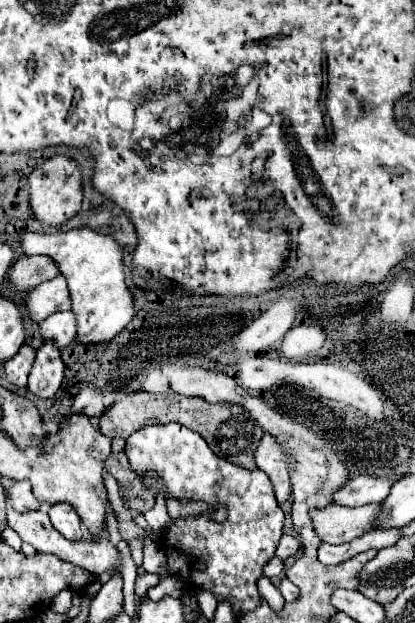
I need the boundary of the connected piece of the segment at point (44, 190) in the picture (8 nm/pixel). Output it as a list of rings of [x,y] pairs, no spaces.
[[[58,154],[58,156],[48,158],[42,166],[38,166],[28,176],[28,186],[30,186],[30,196],[28,196],[30,212],[44,226],[50,226],[50,228],[64,226],[64,222],[68,222],[68,218],[72,218],[80,210],[80,206],[82,206],[80,168],[68,156]]]

